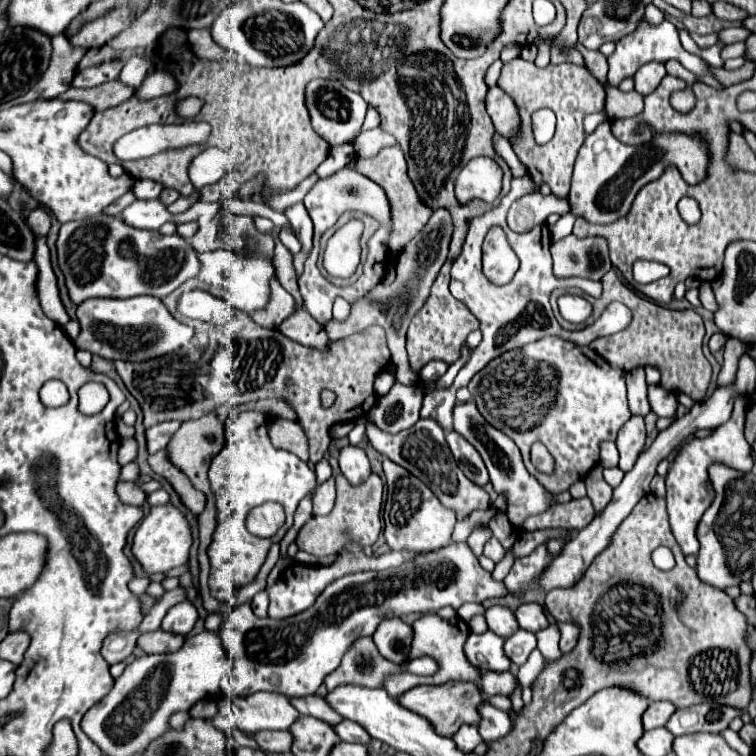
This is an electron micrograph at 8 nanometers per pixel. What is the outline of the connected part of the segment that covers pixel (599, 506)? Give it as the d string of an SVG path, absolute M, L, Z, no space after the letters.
M600 465L594 467L594 469L586 475L584 483L586 483L588 497L590 497L596 513L602 513L602 509L604 509L604 507L610 503L610 499L612 499L612 487L602 479L602 467L600 467Z

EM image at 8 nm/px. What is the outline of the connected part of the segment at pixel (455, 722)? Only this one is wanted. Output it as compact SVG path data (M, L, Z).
M450 681L444 685L418 685L406 691L406 695L402 695L400 699L402 707L428 719L434 725L434 731L438 731L438 735L444 735L444 737L452 737L458 731L458 727L464 723L476 725L480 721L476 707L482 701L484 699L476 683L460 683L460 681Z

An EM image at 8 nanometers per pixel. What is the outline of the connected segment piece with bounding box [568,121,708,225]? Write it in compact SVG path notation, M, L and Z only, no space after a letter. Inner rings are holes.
M604 121L590 133L578 153L578 163L572 175L572 187L568 193L570 213L586 219L594 225L608 225L630 211L636 193L650 181L658 179L666 165L678 165L686 183L698 183L706 177L708 149L698 135L684 133L660 133L642 147L628 147L620 143L611 132L610 121Z

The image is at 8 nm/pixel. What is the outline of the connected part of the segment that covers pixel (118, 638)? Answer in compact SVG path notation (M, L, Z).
M138 631L114 633L114 635L110 635L110 637L104 641L102 655L106 657L106 661L108 661L110 665L120 663L120 661L124 661L124 659L128 659L128 657L132 655L138 637L140 637Z

